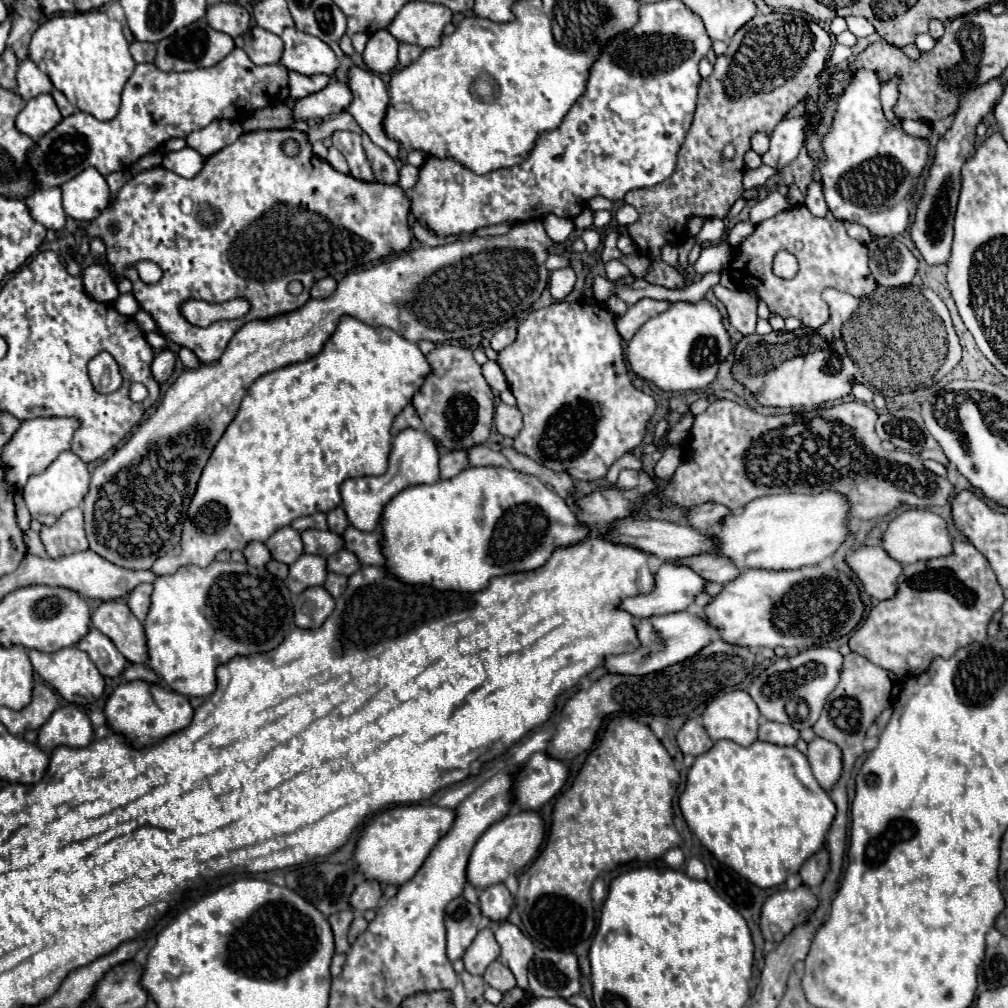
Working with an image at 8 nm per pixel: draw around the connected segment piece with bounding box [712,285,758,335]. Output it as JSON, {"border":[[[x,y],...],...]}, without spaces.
{"border":[[[716,285],[712,291],[726,305],[730,325],[742,335],[754,333],[756,305],[758,305],[756,295],[752,291],[730,291],[730,289],[724,289],[722,285]]]}

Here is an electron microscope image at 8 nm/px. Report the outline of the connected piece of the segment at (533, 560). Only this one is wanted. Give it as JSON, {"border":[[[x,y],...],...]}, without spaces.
{"border":[[[468,467],[452,479],[408,487],[384,507],[380,523],[388,573],[396,573],[406,585],[428,585],[458,593],[482,591],[492,577],[540,569],[556,549],[576,545],[590,533],[558,493],[532,475],[504,467]]]}

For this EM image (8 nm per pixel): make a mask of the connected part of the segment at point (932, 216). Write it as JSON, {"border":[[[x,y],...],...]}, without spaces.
{"border":[[[992,79],[986,85],[976,87],[968,95],[964,95],[960,101],[960,107],[956,111],[952,127],[946,131],[946,135],[936,145],[934,161],[928,171],[922,197],[918,199],[918,205],[916,205],[914,223],[910,227],[910,239],[928,265],[948,263],[950,247],[952,247],[952,233],[954,233],[952,225],[954,225],[956,203],[958,203],[960,185],[962,185],[960,169],[966,163],[966,159],[972,157],[972,153],[976,153],[976,125],[982,121],[982,117],[986,113],[992,111],[992,107],[1000,99],[1002,91],[1004,91],[1004,85],[1000,83],[1000,79]]]}

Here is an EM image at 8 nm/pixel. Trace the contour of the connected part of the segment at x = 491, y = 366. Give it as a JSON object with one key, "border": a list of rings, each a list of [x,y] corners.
{"border":[[[488,361],[482,365],[482,373],[484,373],[484,379],[486,383],[494,389],[494,391],[506,391],[508,389],[508,383],[506,383],[506,377],[502,373],[502,369],[498,367],[498,363],[494,361]]]}

